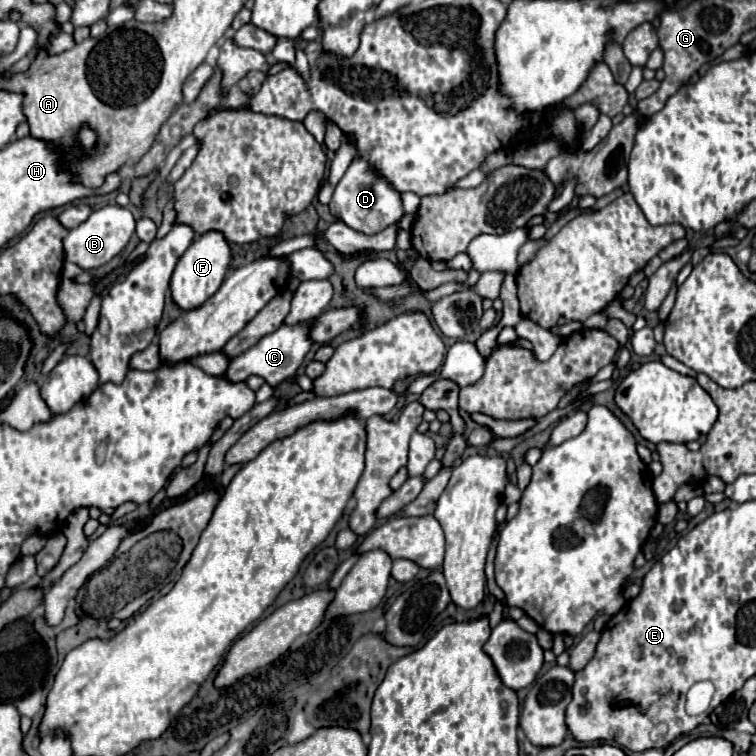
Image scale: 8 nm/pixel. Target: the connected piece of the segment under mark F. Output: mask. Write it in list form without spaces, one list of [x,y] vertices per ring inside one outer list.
[[[210,231],[210,233],[204,233],[198,239],[194,239],[192,245],[186,249],[186,253],[180,257],[180,261],[176,263],[176,269],[172,273],[172,279],[170,279],[172,301],[182,311],[192,311],[192,309],[200,307],[222,285],[224,275],[226,275],[226,271],[230,267],[230,261],[232,261],[230,245],[228,245],[228,241],[224,241],[222,233]]]

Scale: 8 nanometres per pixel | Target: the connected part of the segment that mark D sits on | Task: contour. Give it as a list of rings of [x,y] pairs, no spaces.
[[[354,157],[348,171],[336,185],[328,207],[336,219],[366,235],[380,233],[382,229],[386,229],[390,223],[396,223],[404,215],[400,191],[396,191],[394,185],[384,175],[380,175],[366,157]]]

